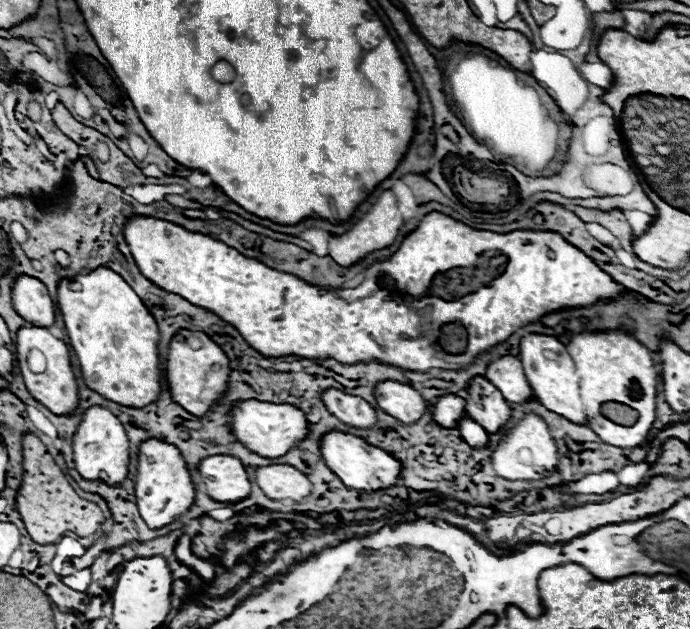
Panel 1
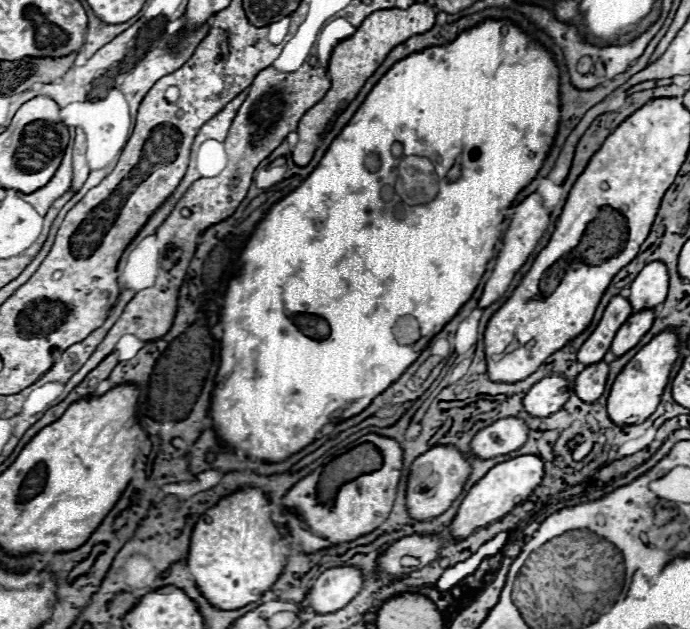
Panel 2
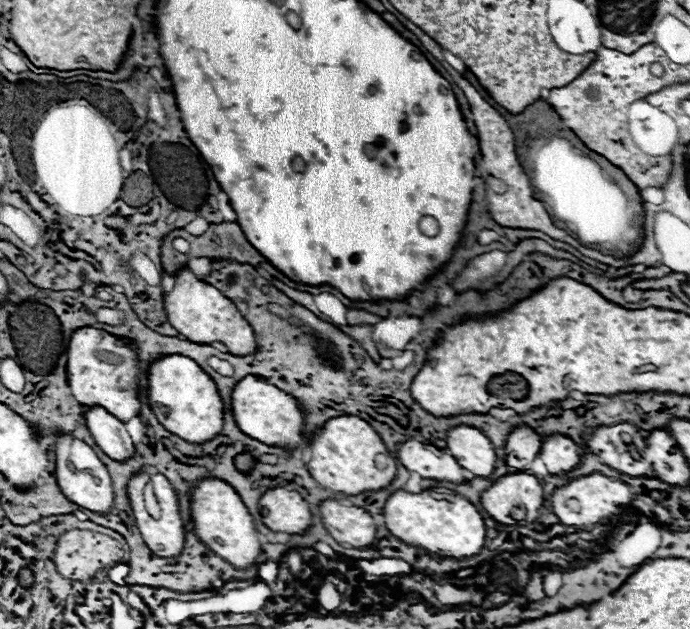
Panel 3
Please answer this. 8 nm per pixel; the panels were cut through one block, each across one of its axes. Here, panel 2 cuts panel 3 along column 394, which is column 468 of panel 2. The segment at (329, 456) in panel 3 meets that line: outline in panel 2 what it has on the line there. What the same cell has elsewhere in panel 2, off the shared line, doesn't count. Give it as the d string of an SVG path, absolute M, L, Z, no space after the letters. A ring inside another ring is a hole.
M434 446L422 456L418 456L410 466L408 488L406 488L406 508L410 518L422 522L428 518L436 518L436 514L448 510L448 506L462 492L468 476L470 476L470 462L456 448Z

